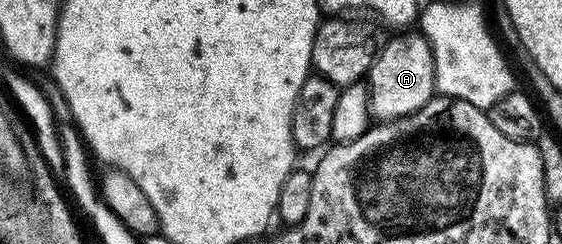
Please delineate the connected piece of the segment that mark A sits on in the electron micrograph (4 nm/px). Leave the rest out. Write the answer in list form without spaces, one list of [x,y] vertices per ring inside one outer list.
[[[421,33],[398,35],[387,43],[383,42],[368,72],[368,90],[370,114],[378,121],[410,115],[422,108],[429,99],[435,98],[434,54],[426,36]]]

